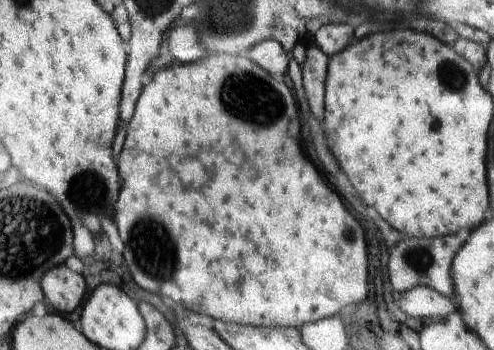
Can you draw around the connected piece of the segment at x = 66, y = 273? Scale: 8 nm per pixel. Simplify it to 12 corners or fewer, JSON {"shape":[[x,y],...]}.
{"shape":[[65,264],[40,284],[50,310],[67,316],[85,297],[85,278]]}

